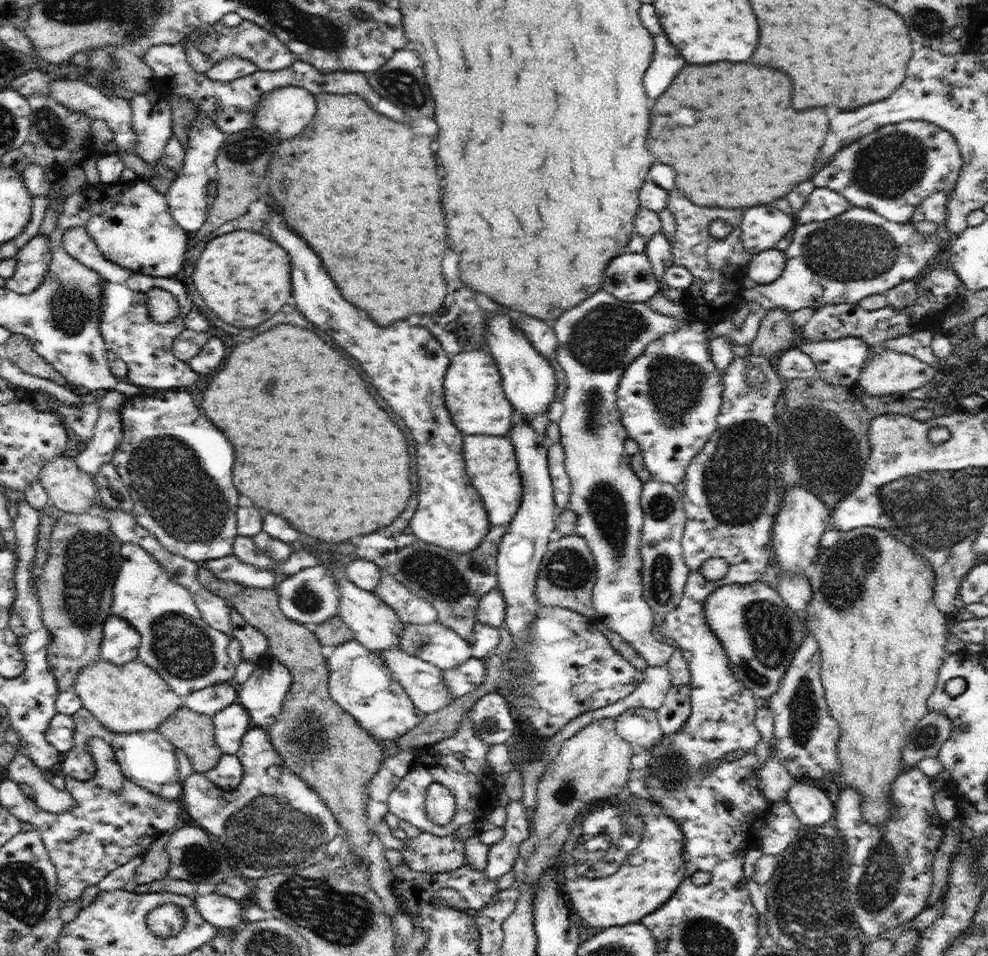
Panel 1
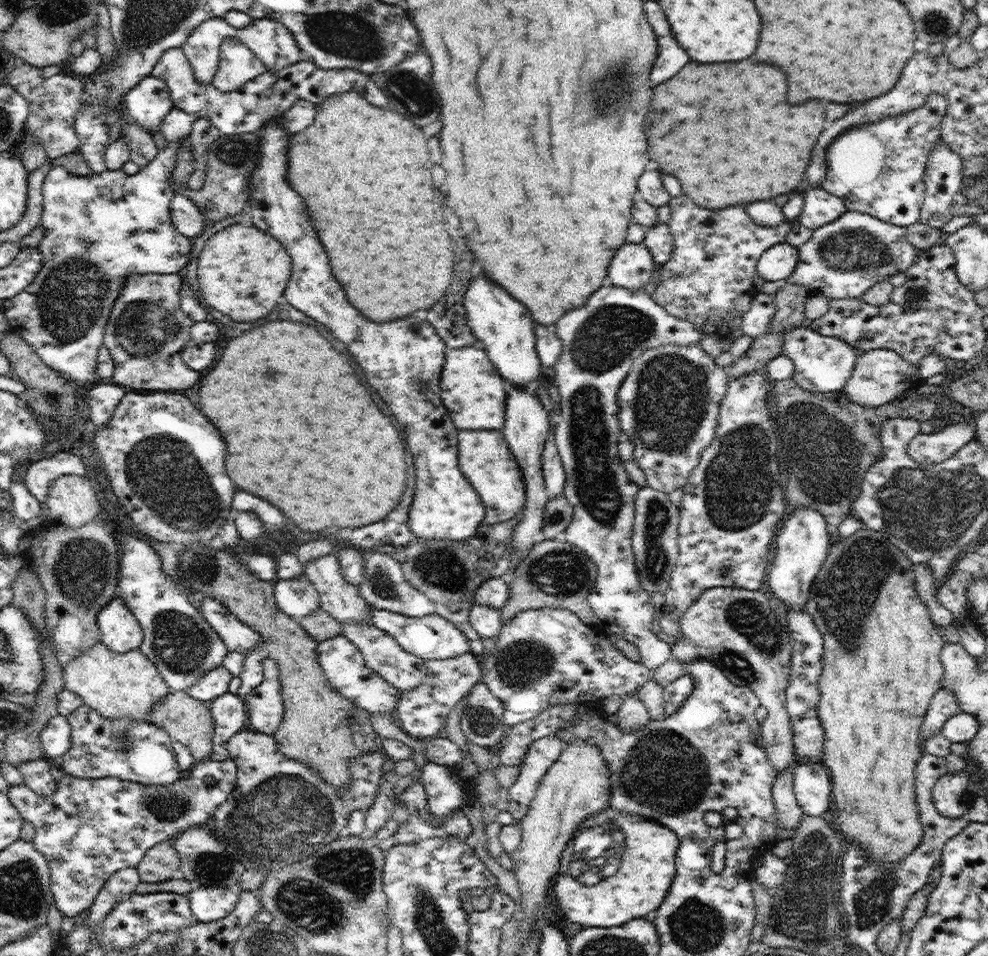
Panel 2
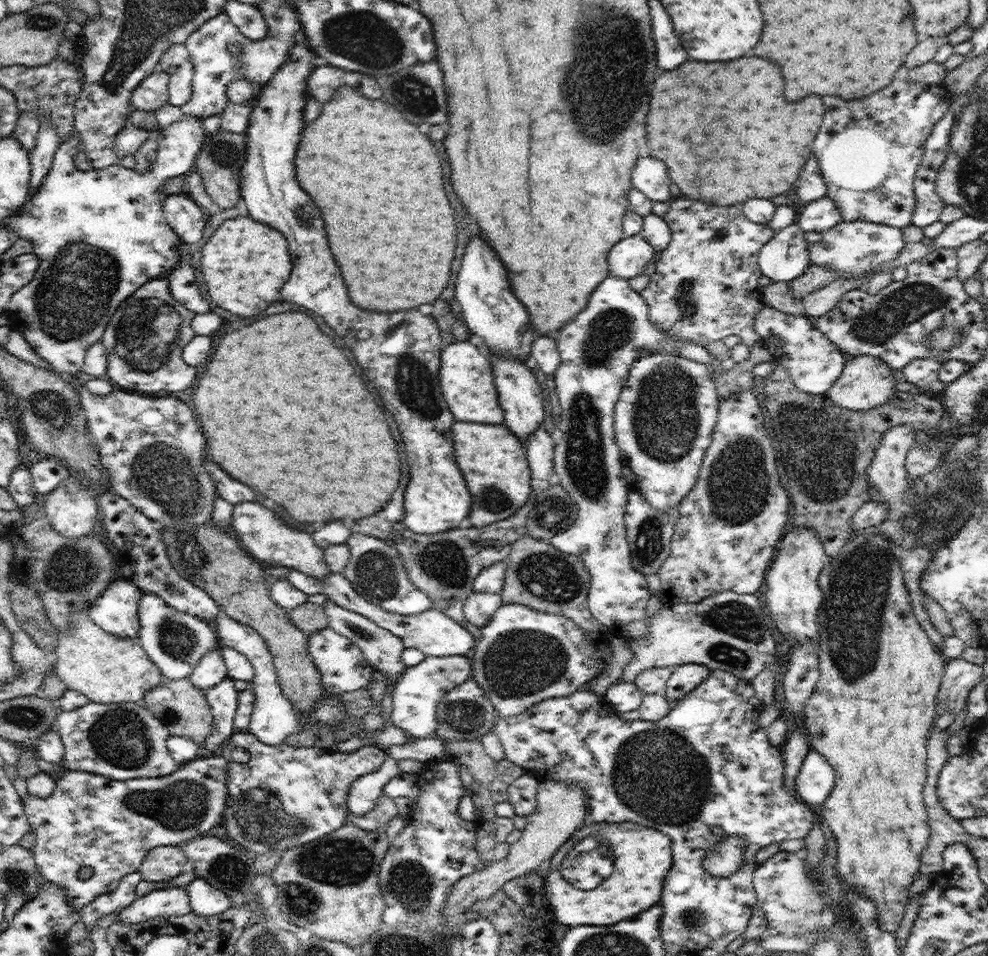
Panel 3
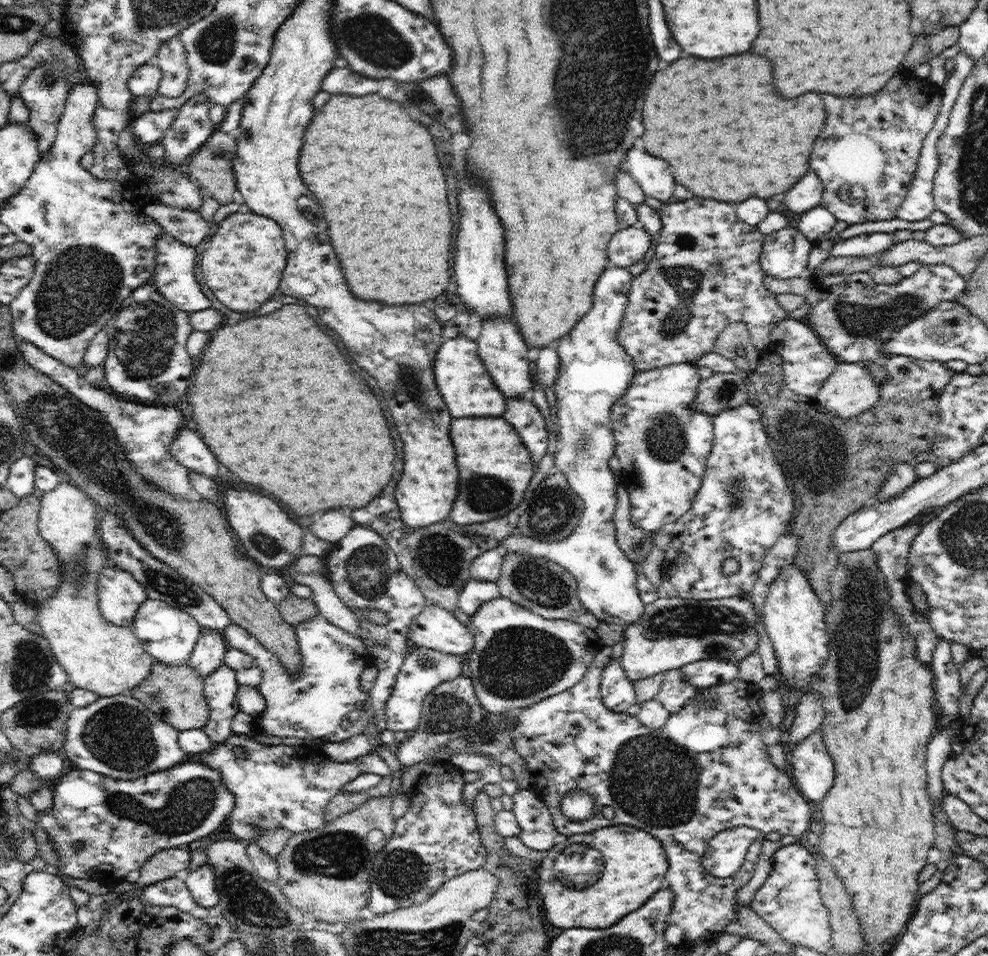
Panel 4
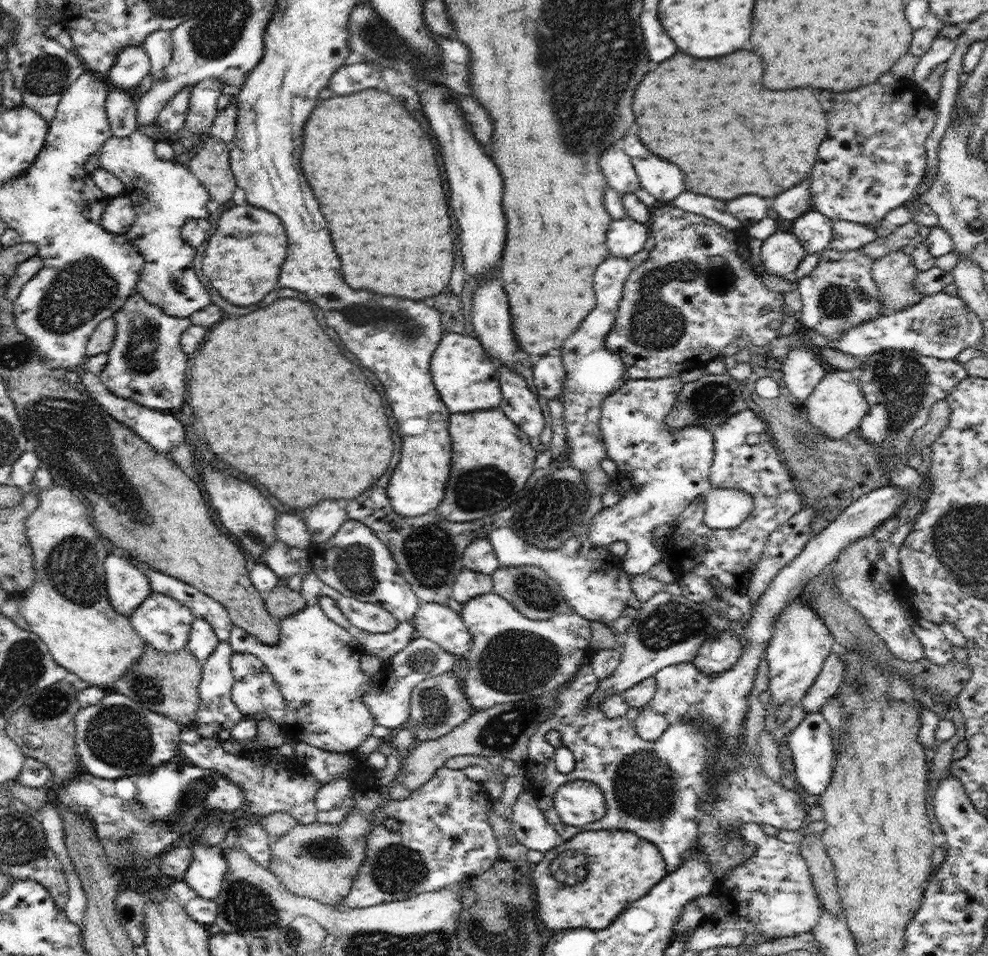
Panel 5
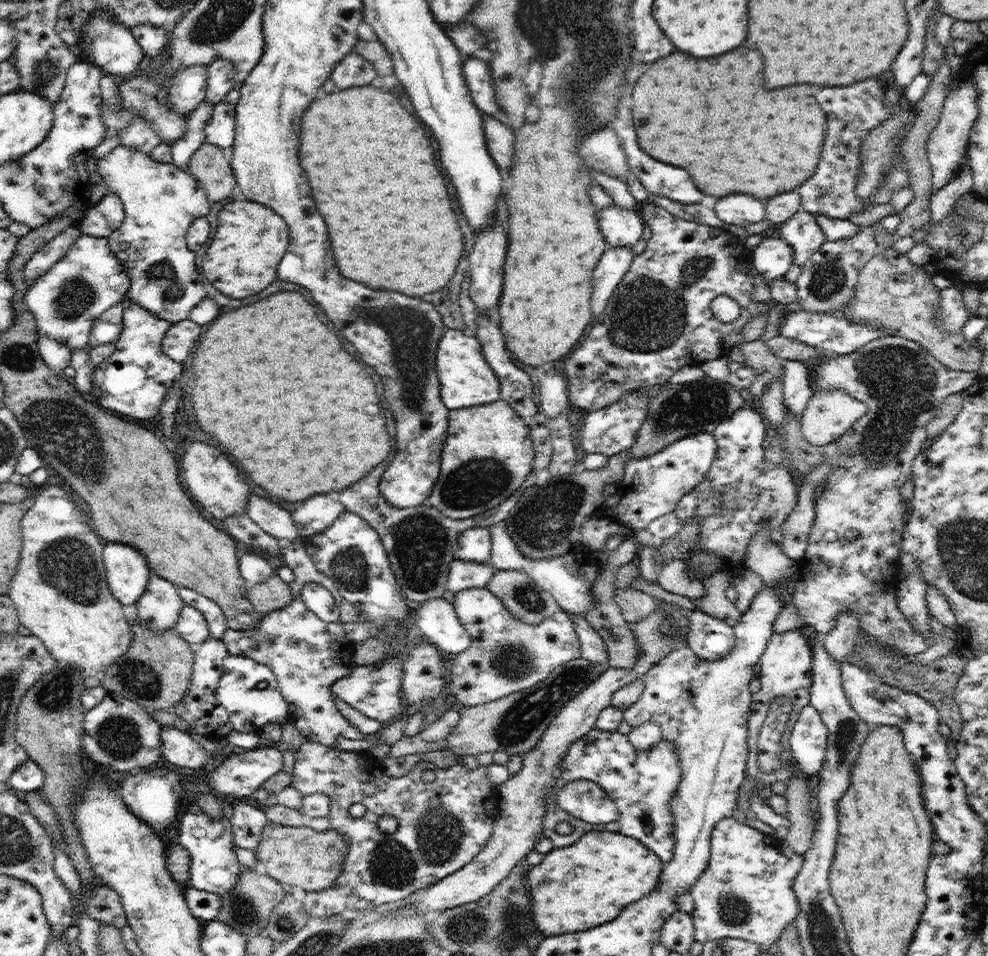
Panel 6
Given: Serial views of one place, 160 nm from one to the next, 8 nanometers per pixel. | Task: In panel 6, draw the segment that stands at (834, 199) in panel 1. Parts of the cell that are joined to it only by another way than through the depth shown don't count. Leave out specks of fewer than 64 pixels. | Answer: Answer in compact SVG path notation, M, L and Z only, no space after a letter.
M802 206L792 218L782 223L780 238L793 248L793 264L798 266L802 266L814 252L820 250L822 243L827 240L816 217Z

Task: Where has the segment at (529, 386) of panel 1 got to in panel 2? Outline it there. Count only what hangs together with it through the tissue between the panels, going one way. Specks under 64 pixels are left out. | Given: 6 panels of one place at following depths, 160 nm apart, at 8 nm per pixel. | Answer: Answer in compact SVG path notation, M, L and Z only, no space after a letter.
M482 276L472 280L472 284L468 286L464 308L467 310L467 325L477 340L484 343L490 362L506 380L507 385L525 388L531 380L541 378L541 360L535 347L534 320L526 306L506 294L506 290L502 290L498 284Z

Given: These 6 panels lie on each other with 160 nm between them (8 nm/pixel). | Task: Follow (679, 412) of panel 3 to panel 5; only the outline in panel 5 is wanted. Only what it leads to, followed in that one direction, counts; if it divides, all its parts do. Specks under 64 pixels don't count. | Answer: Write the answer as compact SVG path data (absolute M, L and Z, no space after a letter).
M669 376L664 378L655 379L627 379L627 381L614 393L612 396L606 398L602 403L601 417L600 417L600 430L602 431L602 440L604 440L604 446L606 446L607 457L616 462L618 466L617 475L613 479L615 485L620 491L621 499L616 505L610 506L599 512L594 518L590 519L588 536L593 542L593 545L608 546L610 543L616 541L624 541L628 543L627 553L622 557L622 568L629 575L643 575L656 564L656 562L662 559L663 553L658 547L654 547L652 531L656 526L664 524L665 522L671 522L678 518L679 514L682 514L688 506L691 506L698 498L704 498L705 502L705 523L712 529L734 529L740 526L742 522L748 518L748 515L752 512L754 501L750 493L742 489L720 489L714 488L711 485L709 476L711 473L711 464L713 463L714 446L713 446L713 431L708 430L703 426L685 426L679 429L669 429L669 426L665 423L666 417L669 416L670 411L674 408L677 396L681 393L684 382L677 376Z

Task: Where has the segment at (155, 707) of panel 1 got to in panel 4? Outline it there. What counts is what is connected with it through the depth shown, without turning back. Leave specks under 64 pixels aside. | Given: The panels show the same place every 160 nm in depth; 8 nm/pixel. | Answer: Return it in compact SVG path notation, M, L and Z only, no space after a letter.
M58 483L54 490L45 492L41 499L38 528L42 538L50 543L61 564L61 581L59 588L44 602L33 602L37 610L37 624L41 626L43 636L57 659L58 665L68 675L69 682L74 687L90 690L98 697L112 697L130 694L132 689L140 686L151 674L152 656L146 653L131 627L116 626L108 622L100 612L98 603L98 579L102 569L110 564L110 558L104 548L104 542L99 536L100 509L96 510L94 502L84 494L76 485Z

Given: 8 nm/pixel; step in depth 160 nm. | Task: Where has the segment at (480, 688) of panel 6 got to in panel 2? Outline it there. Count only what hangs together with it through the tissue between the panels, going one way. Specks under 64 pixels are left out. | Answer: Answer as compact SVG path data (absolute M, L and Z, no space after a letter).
M544 607L518 612L512 620L504 622L495 641L493 650L486 650L480 657L481 682L504 703L503 722L507 728L534 719L554 705L574 705L574 702L580 702L578 696L582 692L601 699L614 695L624 696L638 691L652 679L652 671L641 662L628 660L611 644L603 627L586 624L577 614L563 608Z

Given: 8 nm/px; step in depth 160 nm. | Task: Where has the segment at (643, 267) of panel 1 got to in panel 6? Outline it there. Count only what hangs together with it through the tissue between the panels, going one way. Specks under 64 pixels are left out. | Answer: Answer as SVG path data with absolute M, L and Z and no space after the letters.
M614 202L598 209L596 214L600 230L611 246L627 246L631 249L640 240L646 226L639 211L622 208Z

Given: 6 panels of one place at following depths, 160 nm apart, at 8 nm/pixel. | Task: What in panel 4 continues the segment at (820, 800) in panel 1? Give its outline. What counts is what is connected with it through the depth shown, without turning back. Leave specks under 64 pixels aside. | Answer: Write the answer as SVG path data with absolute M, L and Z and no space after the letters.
M821 728L792 748L794 780L803 796L821 801L834 785L834 763L822 740Z

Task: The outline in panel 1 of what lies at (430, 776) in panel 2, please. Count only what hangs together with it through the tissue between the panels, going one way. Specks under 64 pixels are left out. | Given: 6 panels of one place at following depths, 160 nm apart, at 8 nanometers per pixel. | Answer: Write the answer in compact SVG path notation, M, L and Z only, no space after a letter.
M440 783L428 786L425 797L425 811L428 818L436 824L448 824L456 812L455 795Z

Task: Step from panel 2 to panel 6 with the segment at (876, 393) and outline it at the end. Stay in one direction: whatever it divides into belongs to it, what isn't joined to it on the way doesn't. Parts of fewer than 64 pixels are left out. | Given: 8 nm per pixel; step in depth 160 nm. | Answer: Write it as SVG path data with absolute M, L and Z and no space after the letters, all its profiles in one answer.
M818 389L810 397L806 408L801 412L801 429L803 438L810 444L816 446L824 446L831 444L840 438L851 426L857 422L858 418L867 413L867 404L861 400L850 396L845 390L829 390Z

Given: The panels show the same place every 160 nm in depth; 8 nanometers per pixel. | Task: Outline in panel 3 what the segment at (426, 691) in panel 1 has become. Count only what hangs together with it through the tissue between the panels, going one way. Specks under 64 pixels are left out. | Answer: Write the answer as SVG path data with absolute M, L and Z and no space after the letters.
M327 599L323 606L328 615L329 627L338 632L338 634L349 638L350 642L360 648L363 656L368 660L368 664L370 664L375 671L380 671L382 675L384 675L384 678L394 681L394 684L398 679L402 678L402 675L406 673L407 666L401 658L405 647L398 636L392 634L389 630L380 628L380 626L374 624L372 620L368 620L368 618L361 614L338 606L330 599Z

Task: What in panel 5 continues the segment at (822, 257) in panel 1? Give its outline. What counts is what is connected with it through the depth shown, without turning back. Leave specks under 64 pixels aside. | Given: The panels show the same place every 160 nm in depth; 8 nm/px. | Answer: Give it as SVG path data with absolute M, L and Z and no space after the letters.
M834 221L832 232L831 246L841 252L862 249L877 238L872 227L866 227L856 222Z

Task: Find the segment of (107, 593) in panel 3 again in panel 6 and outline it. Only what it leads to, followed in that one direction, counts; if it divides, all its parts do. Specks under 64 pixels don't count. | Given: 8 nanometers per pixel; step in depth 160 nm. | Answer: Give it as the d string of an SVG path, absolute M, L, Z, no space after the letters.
M104 542L103 563L111 593L124 605L137 604L152 573L143 554L129 544Z

